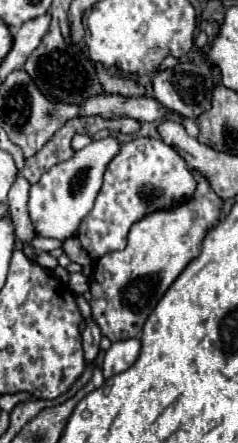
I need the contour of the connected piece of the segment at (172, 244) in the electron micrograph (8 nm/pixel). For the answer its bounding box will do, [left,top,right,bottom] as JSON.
[90,176,222,342]

